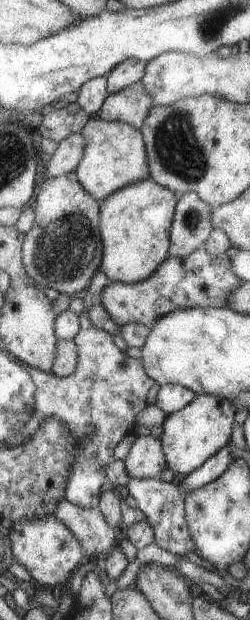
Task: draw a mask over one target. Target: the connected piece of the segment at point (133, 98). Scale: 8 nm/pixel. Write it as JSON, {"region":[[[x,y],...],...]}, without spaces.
{"region":[[[139,80],[107,95],[97,117],[103,121],[118,121],[139,129],[150,109],[150,95],[144,93],[144,87]]]}

